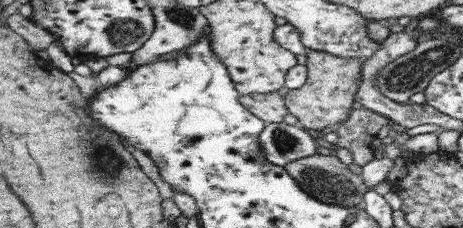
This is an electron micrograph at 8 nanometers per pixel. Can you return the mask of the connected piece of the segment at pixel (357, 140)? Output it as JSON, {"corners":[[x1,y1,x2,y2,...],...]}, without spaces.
{"corners":[[357,105,350,114,348,120,336,124,334,131,338,134,338,139,334,146,348,149,352,153,354,163,366,166,374,160,374,140,378,136,378,132,388,126,389,118]]}

